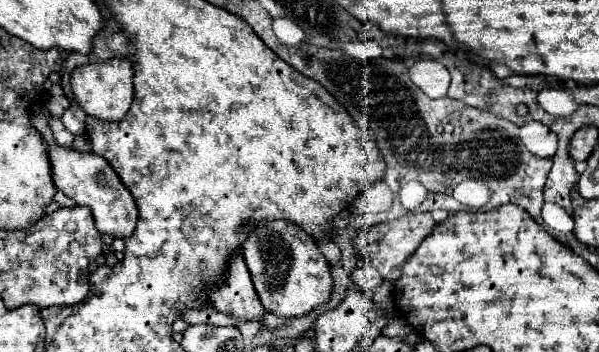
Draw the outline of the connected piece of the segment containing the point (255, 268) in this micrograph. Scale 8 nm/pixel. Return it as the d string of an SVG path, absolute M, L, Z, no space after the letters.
M265 220L261 224L247 224L247 242L243 244L243 258L249 268L255 292L263 308L281 318L299 318L329 302L333 290L331 268L317 248L315 240L299 230L297 224L285 220Z

